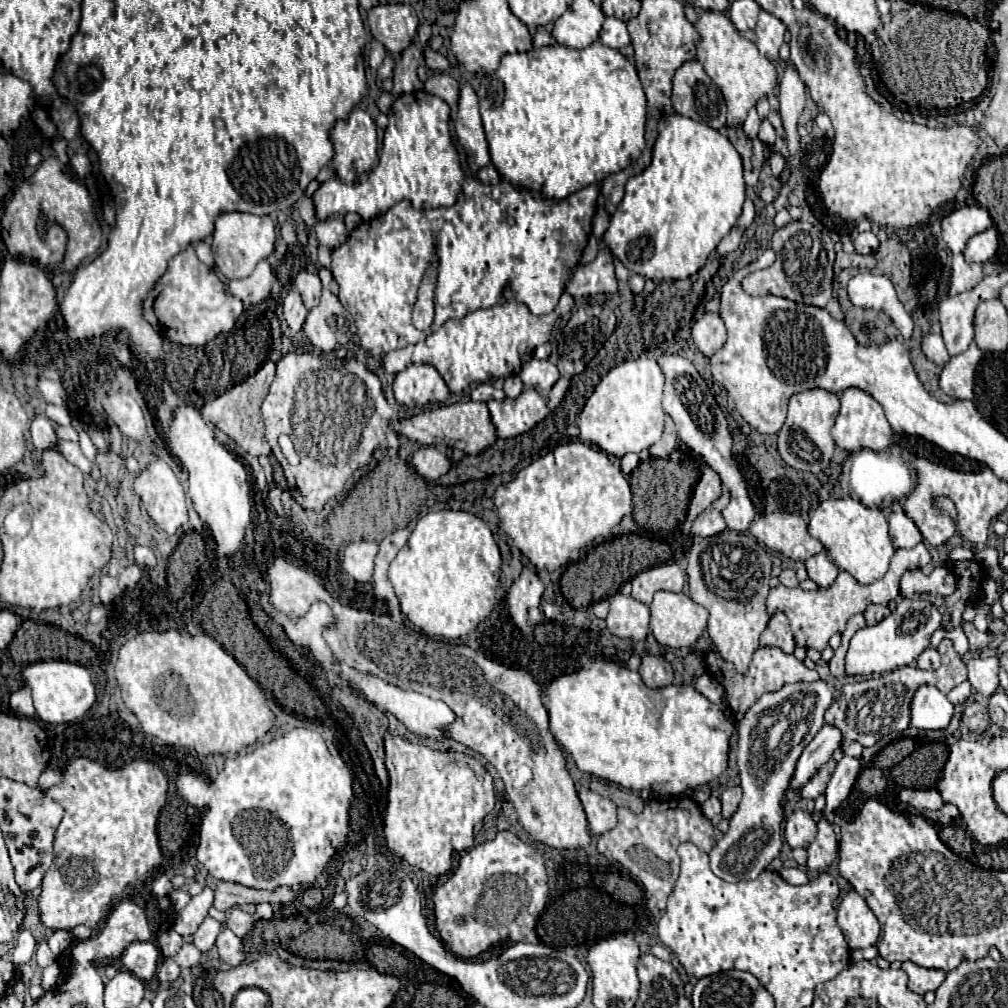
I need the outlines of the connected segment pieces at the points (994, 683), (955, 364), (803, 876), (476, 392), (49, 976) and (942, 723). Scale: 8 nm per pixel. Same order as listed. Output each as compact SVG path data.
M998 656L986 660L966 660L968 682L984 696L992 696L998 688Z
M972 342L966 352L950 358L950 362L944 366L940 374L940 388L956 400L972 400L974 372L980 358L982 358L982 352L976 346L976 342Z
M783 867L779 874L782 876L782 878L784 878L784 880L792 885L803 885L808 883L810 880L810 877L807 873L793 867Z
M478 384L478 386L472 390L472 394L470 394L472 400L480 400L480 402L494 400L496 396L498 396L498 390L496 390L492 384Z
M56 962L50 964L50 966L46 966L44 972L42 972L42 988L44 988L44 990L50 990L50 988L56 984L58 974L60 974L60 968L58 968Z
M920 686L910 702L910 726L920 730L942 730L950 724L954 706L936 686Z

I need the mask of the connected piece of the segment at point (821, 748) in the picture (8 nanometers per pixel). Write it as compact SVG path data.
M826 724L822 726L822 732L818 732L818 736L814 736L814 740L804 748L802 756L798 758L794 776L790 778L790 788L788 790L796 790L802 788L816 772L822 764L826 764L832 758L832 752L840 746L840 730Z

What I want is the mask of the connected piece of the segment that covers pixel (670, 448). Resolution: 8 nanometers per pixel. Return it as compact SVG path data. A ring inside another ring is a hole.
M670 416L666 418L666 428L662 438L650 446L650 454L656 458L668 458L674 450L678 448L678 436L674 432L674 422L670 420Z

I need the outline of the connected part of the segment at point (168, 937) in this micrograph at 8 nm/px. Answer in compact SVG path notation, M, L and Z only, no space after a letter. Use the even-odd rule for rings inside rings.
M170 930L170 932L166 932L166 934L160 936L158 946L160 946L160 950L162 950L164 956L174 956L176 950L182 946L182 938L176 932Z

